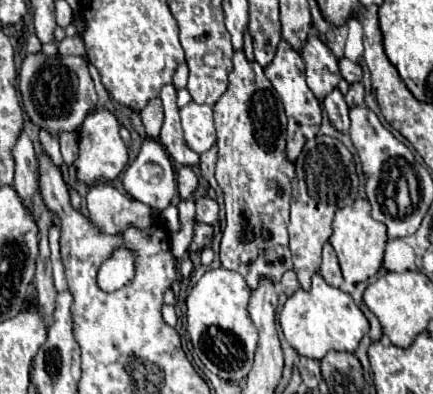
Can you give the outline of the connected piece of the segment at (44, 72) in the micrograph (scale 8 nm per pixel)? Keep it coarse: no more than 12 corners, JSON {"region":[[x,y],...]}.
{"region":[[27,54],[23,110],[55,138],[97,102],[81,56]]}

